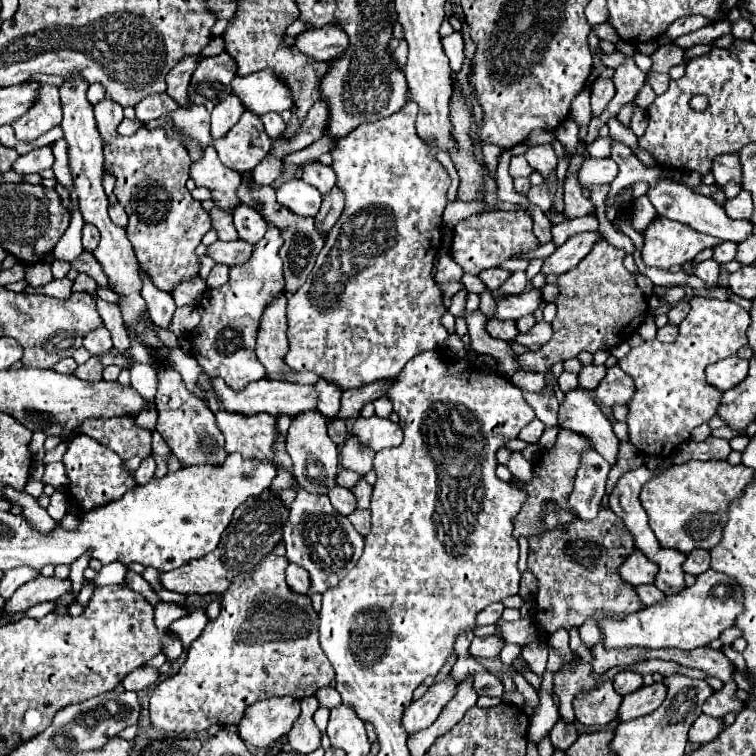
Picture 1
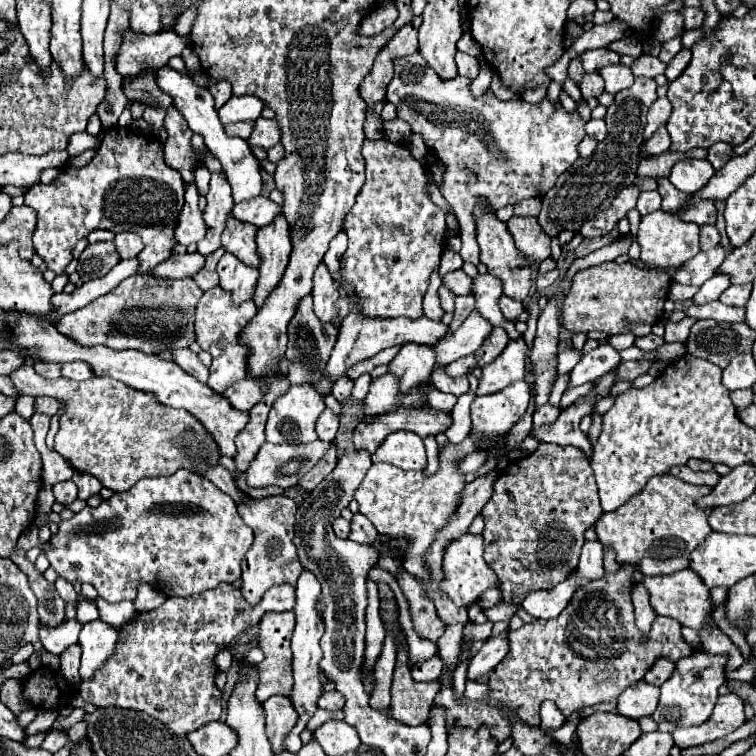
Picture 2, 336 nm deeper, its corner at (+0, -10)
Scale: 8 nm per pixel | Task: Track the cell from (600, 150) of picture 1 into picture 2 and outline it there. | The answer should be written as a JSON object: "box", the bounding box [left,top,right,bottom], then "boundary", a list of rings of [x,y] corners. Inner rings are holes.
{"box":[387,52,585,264],"boundary":[[[419,52],[395,60],[395,78],[387,86],[387,102],[397,108],[397,118],[401,116],[415,134],[423,136],[427,148],[443,162],[443,182],[439,190],[443,198],[451,204],[459,228],[461,228],[461,258],[463,262],[479,264],[479,246],[477,246],[477,224],[473,208],[477,204],[487,204],[489,212],[495,212],[503,206],[517,204],[525,198],[541,198],[557,182],[557,178],[579,158],[577,146],[585,138],[585,120],[577,112],[567,112],[557,102],[553,104],[547,96],[539,104],[529,104],[523,98],[517,100],[499,100],[491,90],[481,96],[471,94],[471,78],[455,76],[451,80],[441,80],[433,72],[433,82],[429,82],[429,66]]]}

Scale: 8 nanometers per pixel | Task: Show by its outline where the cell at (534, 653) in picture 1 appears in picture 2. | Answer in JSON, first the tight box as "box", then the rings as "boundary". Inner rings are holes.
{"box":[541,702,565,734],"boundary":[[[543,702],[543,706],[541,706],[541,732],[545,734],[545,732],[549,732],[549,730],[555,730],[555,728],[559,728],[559,726],[563,726],[563,722],[565,722],[565,716],[557,710],[557,706],[553,704],[553,702]]]}

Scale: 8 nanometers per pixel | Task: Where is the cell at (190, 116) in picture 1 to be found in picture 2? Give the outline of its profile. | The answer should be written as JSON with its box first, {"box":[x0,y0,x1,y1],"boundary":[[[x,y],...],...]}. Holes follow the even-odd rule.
{"box":[225,122,253,140],"boundary":[[[237,122],[237,124],[227,124],[225,126],[225,132],[229,136],[239,136],[243,140],[249,138],[249,134],[253,132],[253,122]]]}

